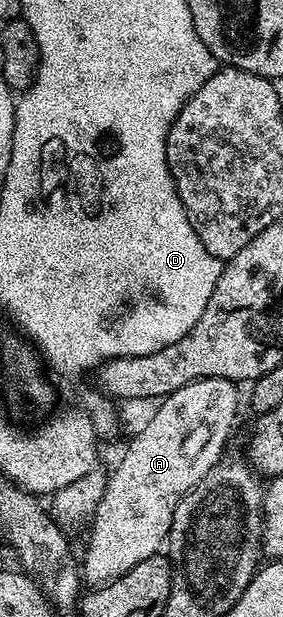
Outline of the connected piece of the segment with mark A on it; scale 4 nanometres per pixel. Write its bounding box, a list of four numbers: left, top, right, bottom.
[82,376,240,585]

